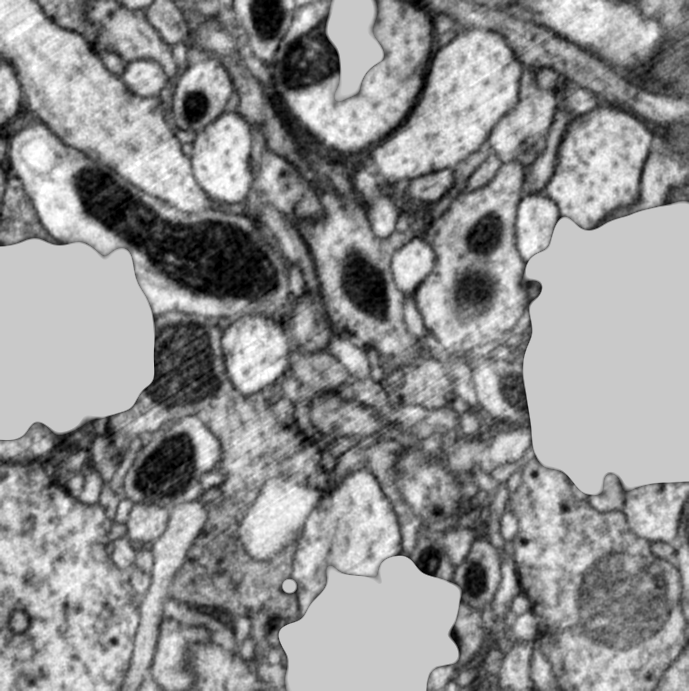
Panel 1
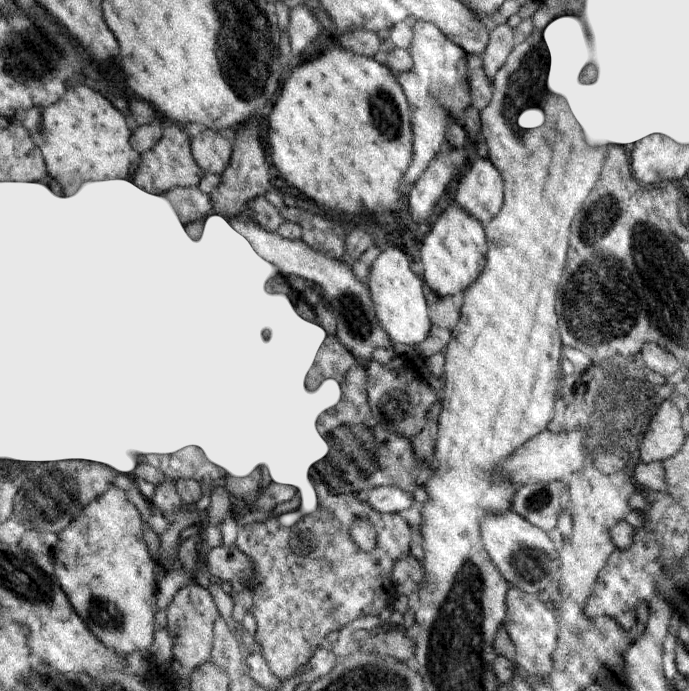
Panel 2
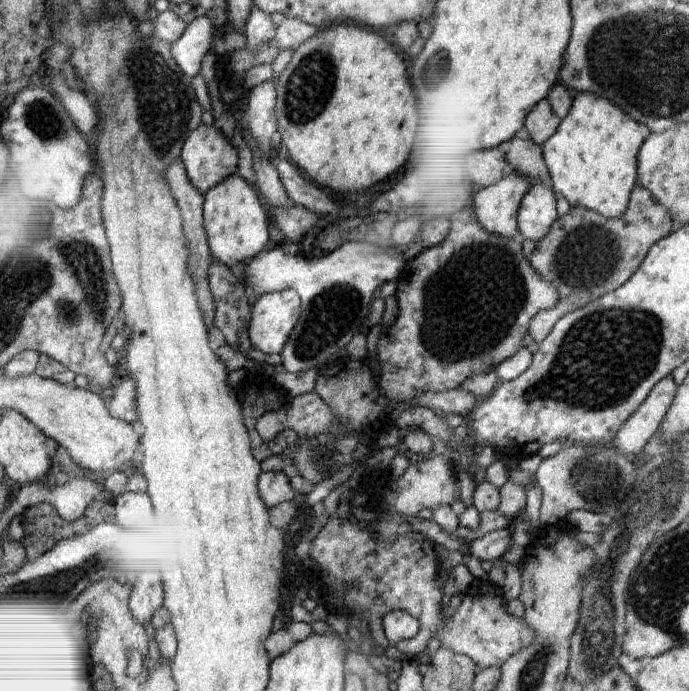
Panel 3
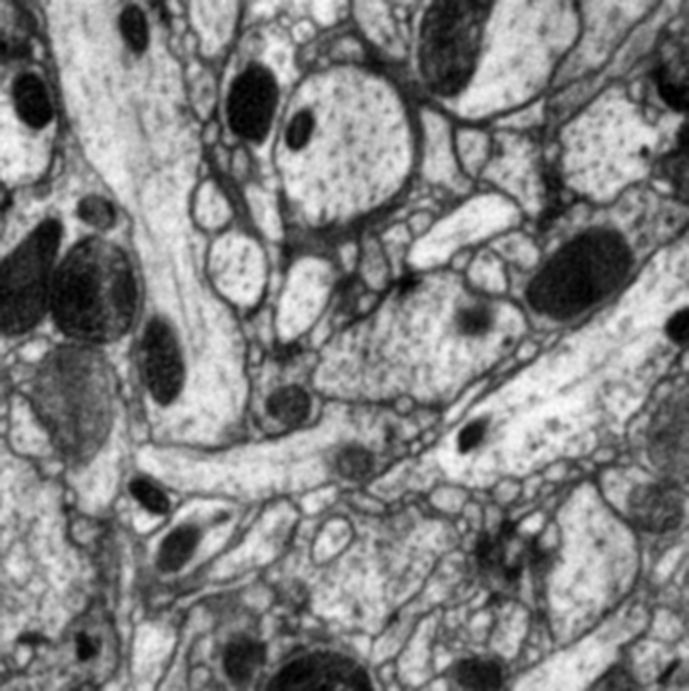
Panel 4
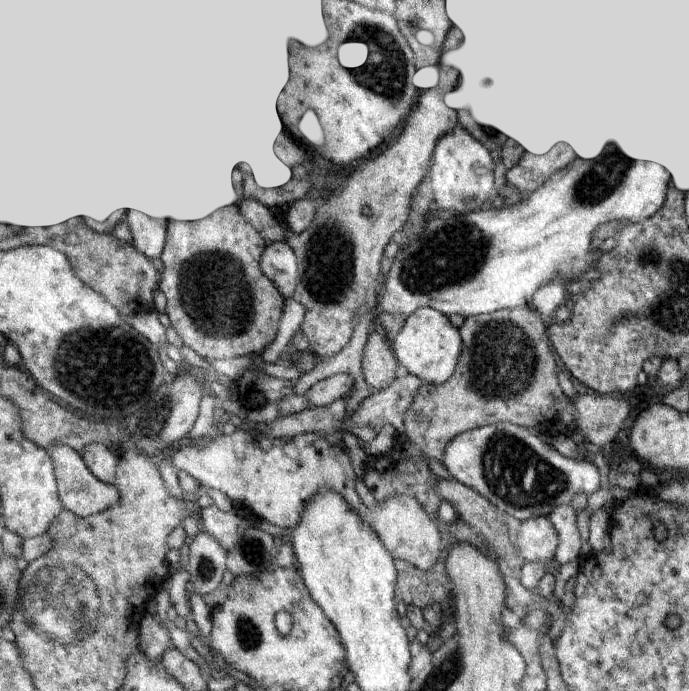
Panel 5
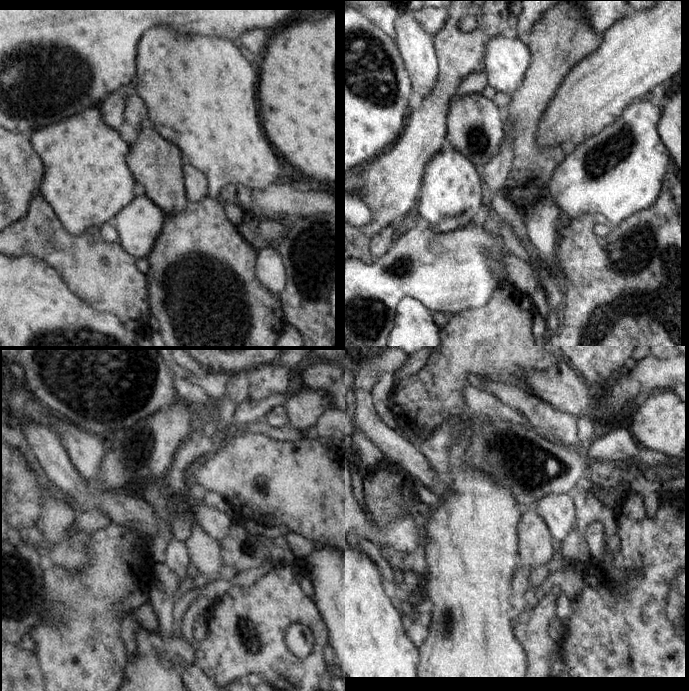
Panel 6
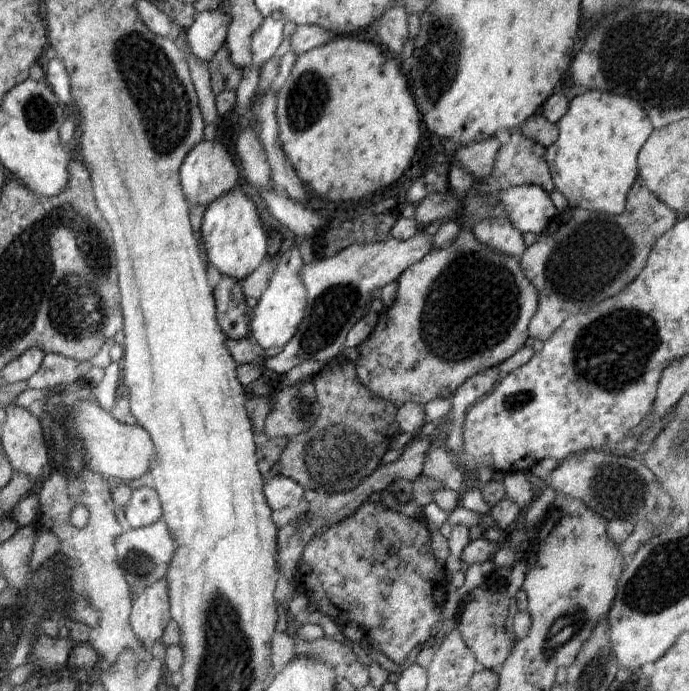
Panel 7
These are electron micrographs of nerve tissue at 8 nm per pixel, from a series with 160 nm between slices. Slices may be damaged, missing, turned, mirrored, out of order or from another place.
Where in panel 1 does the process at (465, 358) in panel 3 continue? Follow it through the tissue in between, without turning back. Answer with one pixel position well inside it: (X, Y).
(478, 290)

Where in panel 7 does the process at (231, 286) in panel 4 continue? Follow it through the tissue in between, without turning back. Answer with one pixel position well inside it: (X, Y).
(232, 234)

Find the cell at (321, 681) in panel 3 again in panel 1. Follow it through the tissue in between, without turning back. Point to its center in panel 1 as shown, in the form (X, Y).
(351, 541)

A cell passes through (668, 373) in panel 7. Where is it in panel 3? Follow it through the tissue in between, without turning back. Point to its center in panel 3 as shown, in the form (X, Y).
(636, 432)

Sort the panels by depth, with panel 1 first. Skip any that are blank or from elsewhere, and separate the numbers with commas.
1, 5, 6, 3, 7, 2, 4

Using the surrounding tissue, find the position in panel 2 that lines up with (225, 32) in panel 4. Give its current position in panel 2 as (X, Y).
(463, 32)

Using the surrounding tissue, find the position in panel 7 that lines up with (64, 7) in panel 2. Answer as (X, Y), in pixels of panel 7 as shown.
(624, 7)

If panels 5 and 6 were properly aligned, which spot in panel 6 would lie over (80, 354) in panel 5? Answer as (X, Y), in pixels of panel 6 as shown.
(81, 358)

